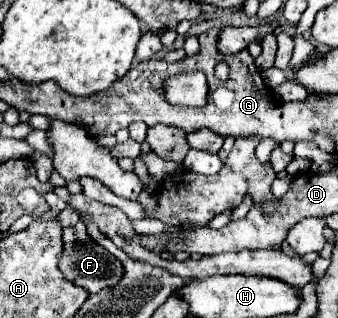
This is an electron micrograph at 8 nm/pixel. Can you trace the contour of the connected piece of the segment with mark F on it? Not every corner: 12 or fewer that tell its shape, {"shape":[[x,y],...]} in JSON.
{"shape":[[82,222],[62,232],[64,280],[88,294],[120,282],[122,264]]}

